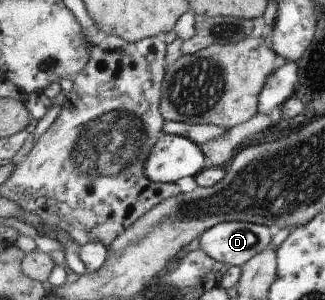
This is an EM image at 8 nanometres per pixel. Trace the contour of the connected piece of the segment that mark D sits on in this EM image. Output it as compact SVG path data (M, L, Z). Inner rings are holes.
M227 221L199 238L199 246L226 266L242 266L270 246L274 230L247 221Z

